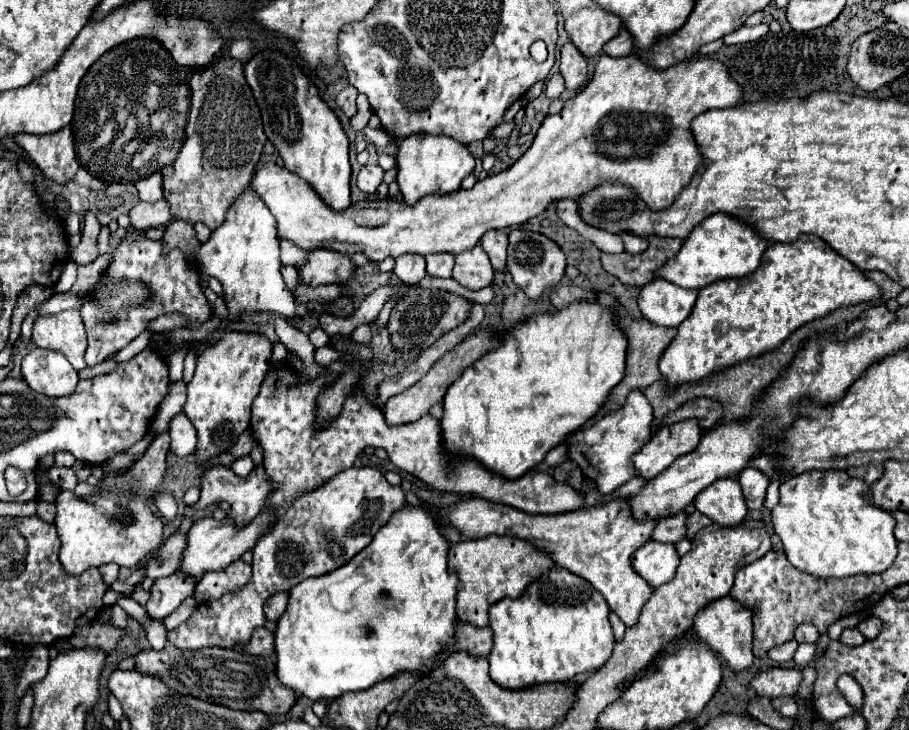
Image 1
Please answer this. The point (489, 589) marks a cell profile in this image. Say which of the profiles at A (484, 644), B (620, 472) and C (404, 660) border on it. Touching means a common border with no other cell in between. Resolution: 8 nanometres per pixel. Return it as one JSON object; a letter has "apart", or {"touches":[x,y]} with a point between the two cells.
{"A":{"touches":[471,624]},"B":"apart","C":{"touches":[457,581]}}

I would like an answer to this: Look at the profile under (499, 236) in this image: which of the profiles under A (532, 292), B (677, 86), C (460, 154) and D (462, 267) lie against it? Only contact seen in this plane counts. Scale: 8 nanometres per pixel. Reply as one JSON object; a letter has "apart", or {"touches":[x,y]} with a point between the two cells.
{"A":{"touches":[506,250]},"B":{"touches":[492,229]},"C":"apart","D":{"touches":[488,256]}}

